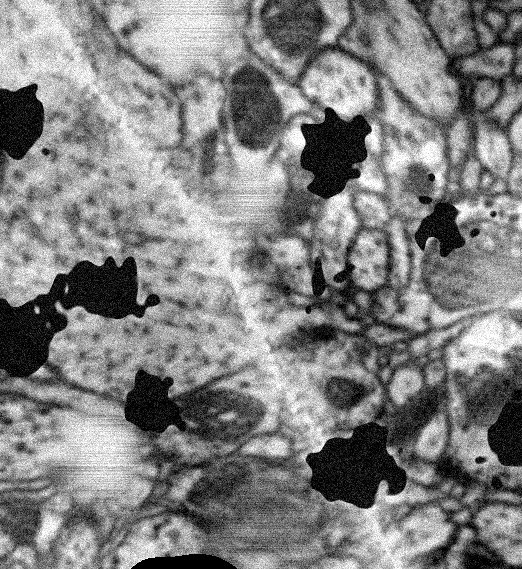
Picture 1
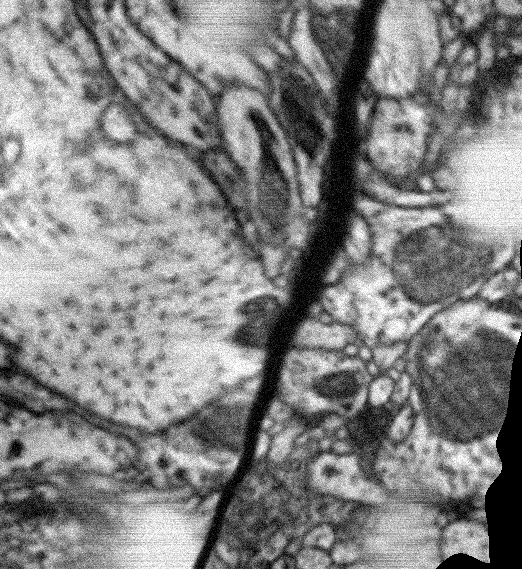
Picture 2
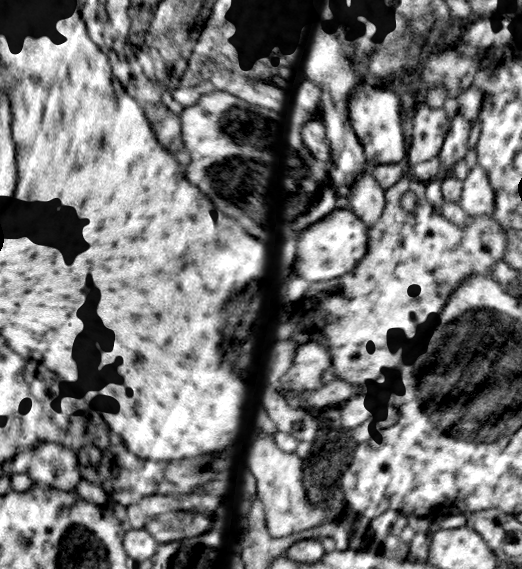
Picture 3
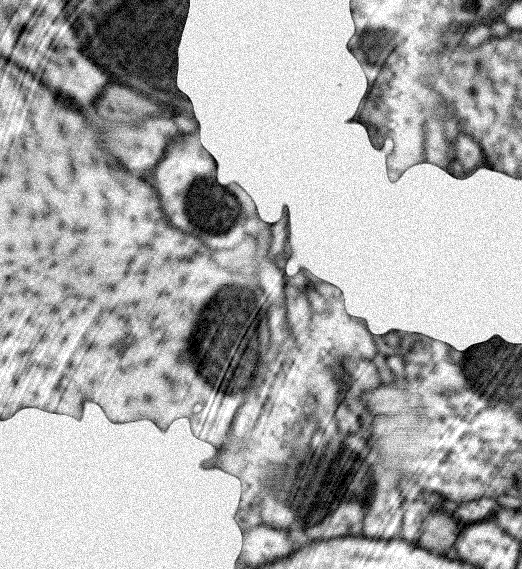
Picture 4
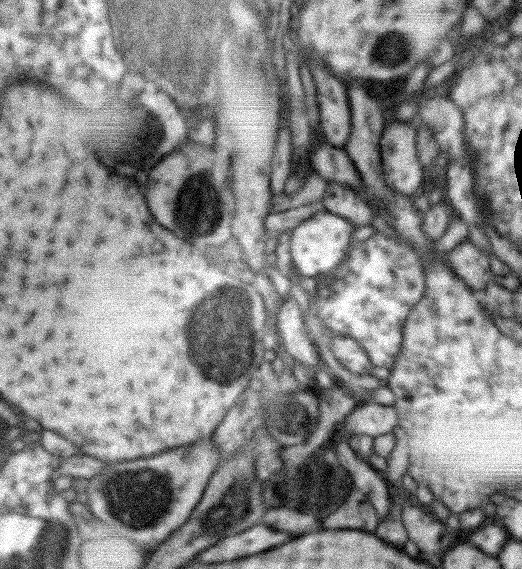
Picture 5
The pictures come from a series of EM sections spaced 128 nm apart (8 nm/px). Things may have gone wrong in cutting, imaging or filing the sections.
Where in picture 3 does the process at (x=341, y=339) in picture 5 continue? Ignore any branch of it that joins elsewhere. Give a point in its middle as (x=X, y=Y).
(x=309, y=370)

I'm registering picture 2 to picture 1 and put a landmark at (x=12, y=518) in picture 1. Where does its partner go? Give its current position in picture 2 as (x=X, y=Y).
(x=8, y=523)

